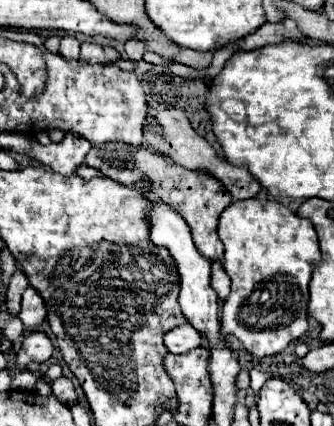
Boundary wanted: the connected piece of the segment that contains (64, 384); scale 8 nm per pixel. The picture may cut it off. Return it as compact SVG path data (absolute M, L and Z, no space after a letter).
M59 377L55 381L49 381L51 385L51 395L55 395L63 405L71 407L77 403L77 399L73 399L73 383L67 377Z

